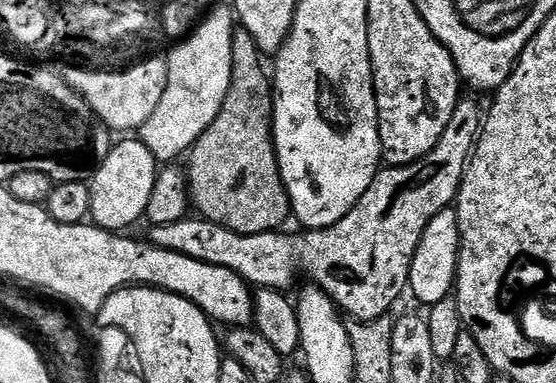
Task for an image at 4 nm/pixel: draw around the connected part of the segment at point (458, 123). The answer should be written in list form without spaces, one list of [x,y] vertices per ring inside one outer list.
[[[459,98],[456,109],[452,113],[452,121],[448,121],[448,129],[444,129],[436,146],[415,163],[403,167],[387,166],[379,170],[372,185],[368,185],[364,197],[360,197],[355,207],[331,227],[321,227],[319,231],[307,230],[302,233],[306,235],[285,235],[285,230],[282,229],[241,235],[232,233],[232,229],[224,229],[224,225],[216,225],[201,217],[187,217],[180,221],[172,221],[168,225],[151,226],[150,235],[148,234],[149,242],[169,251],[184,253],[184,257],[192,257],[208,265],[220,265],[224,269],[232,269],[232,273],[239,275],[254,289],[267,287],[289,292],[290,286],[301,275],[307,275],[310,278],[307,280],[324,293],[328,293],[330,300],[338,304],[351,320],[370,323],[391,314],[390,306],[401,297],[402,291],[404,295],[407,290],[412,257],[420,245],[420,237],[428,221],[432,221],[436,213],[440,213],[457,200],[458,190],[466,172],[466,164],[470,162],[483,119],[483,112],[481,110],[478,112],[476,100]]]

